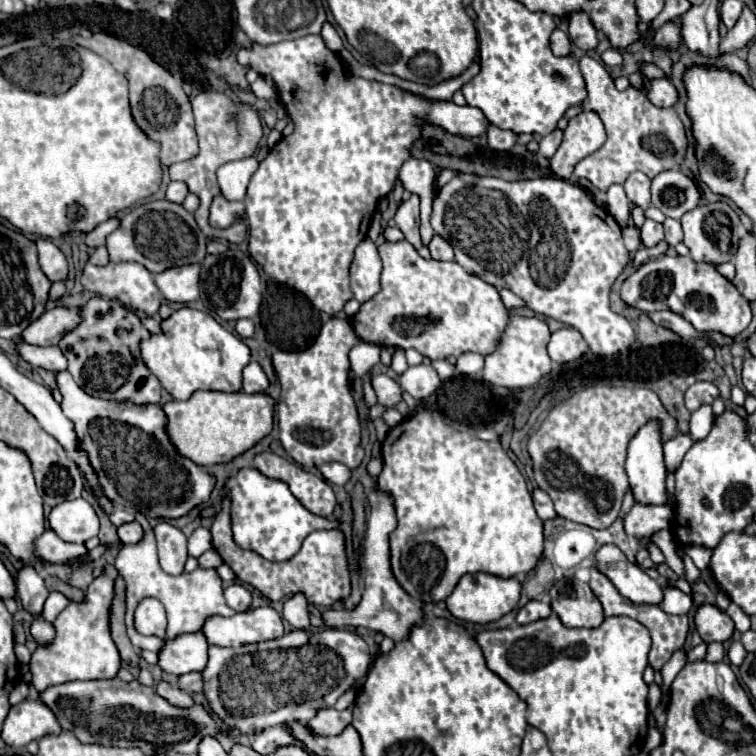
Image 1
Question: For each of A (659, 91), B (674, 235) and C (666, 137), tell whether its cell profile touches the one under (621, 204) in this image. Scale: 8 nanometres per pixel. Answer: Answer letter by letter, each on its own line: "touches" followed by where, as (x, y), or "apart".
A: apart
B: apart
C: touches (612, 184)

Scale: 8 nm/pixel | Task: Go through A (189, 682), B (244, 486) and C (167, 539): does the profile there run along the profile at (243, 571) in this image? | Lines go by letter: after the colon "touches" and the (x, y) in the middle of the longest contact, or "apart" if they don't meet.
A: apart
B: touches (252, 550)
C: apart

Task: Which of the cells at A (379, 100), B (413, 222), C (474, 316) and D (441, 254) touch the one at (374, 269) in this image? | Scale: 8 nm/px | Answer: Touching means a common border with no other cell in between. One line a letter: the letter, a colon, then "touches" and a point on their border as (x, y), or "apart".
A: touches (348, 268)
B: apart
C: touches (379, 277)
D: apart

